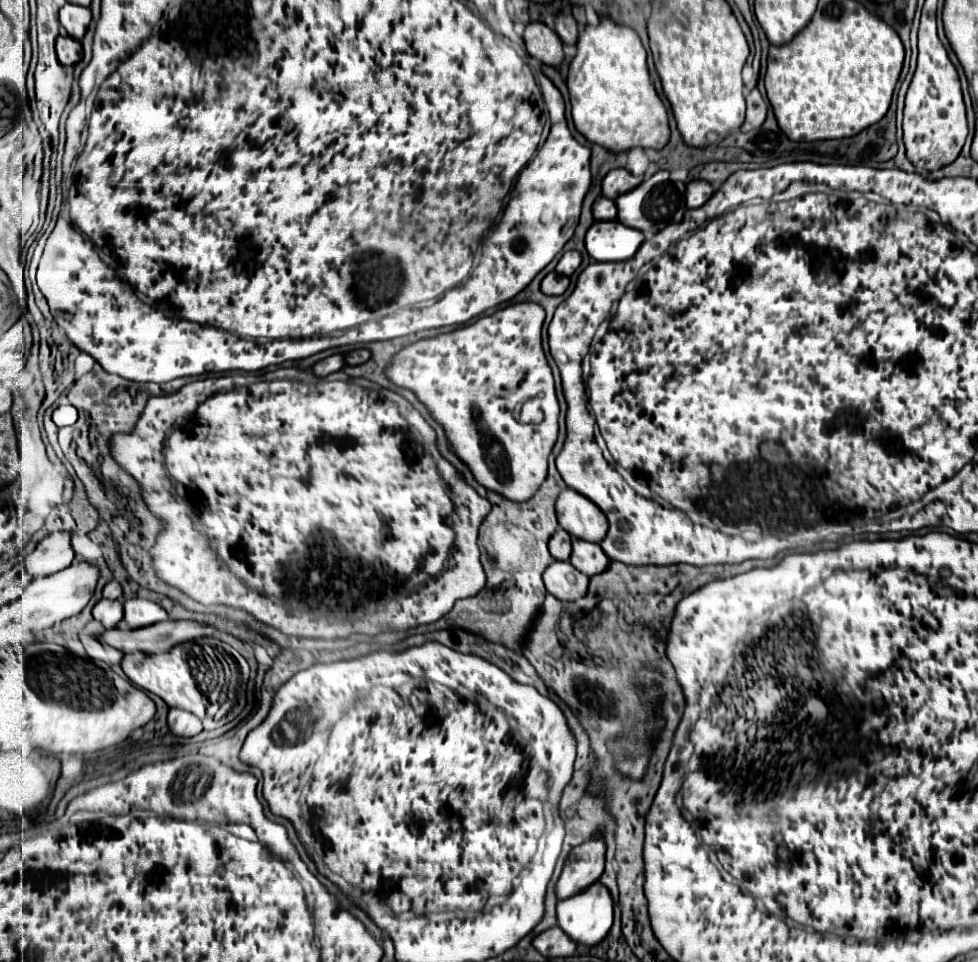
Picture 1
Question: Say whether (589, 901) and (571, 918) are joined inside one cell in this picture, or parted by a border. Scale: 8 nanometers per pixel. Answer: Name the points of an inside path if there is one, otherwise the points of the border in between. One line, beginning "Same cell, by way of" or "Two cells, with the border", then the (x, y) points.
Same cell, by way of (580, 911)

